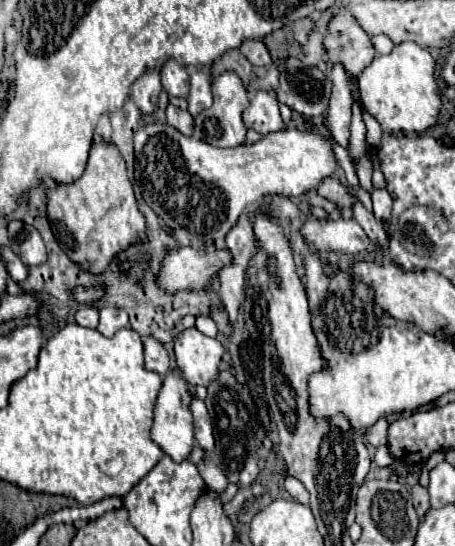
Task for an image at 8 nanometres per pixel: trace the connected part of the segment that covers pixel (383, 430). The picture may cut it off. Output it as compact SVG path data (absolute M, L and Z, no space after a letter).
M381 417L379 421L375 421L375 425L371 425L371 427L367 429L367 433L365 433L367 441L369 441L373 447L387 445L387 427L389 427L387 419Z

